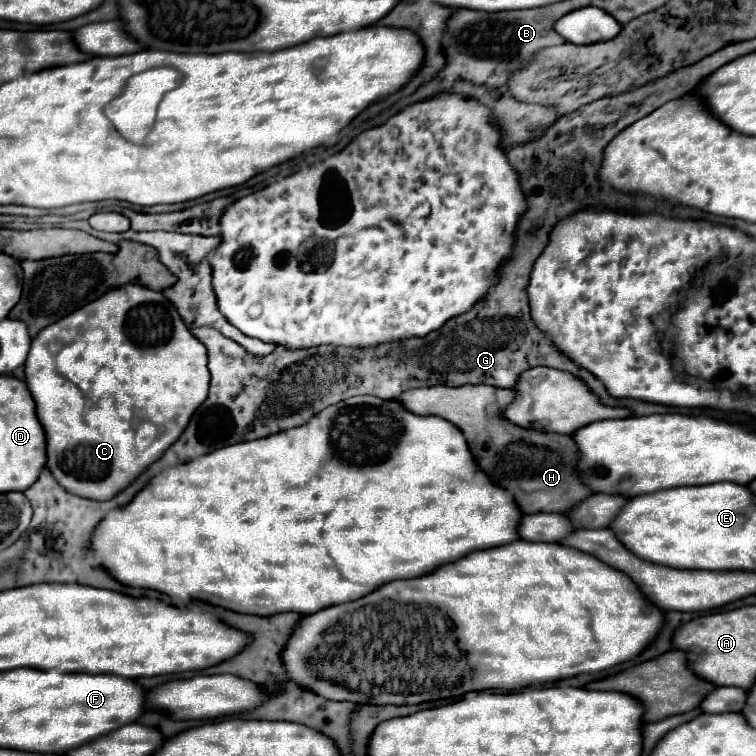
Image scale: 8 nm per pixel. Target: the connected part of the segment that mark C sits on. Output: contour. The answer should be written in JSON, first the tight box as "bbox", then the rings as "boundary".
{"bbox":[25,285,209,501],"boundary":[[[125,285],[123,289],[115,289],[107,293],[105,297],[89,303],[87,307],[63,317],[61,321],[45,327],[39,331],[39,335],[31,341],[31,351],[25,363],[25,383],[35,399],[35,411],[37,419],[43,425],[45,437],[47,437],[47,469],[55,477],[55,481],[67,489],[73,495],[85,497],[85,499],[97,499],[97,501],[107,501],[113,499],[119,491],[123,491],[127,485],[131,485],[151,463],[155,463],[175,439],[185,431],[191,415],[197,411],[197,407],[207,399],[207,389],[209,389],[209,369],[207,369],[207,349],[203,343],[199,343],[191,331],[185,327],[181,321],[179,313],[175,307],[157,291],[151,291],[141,285]]]}

